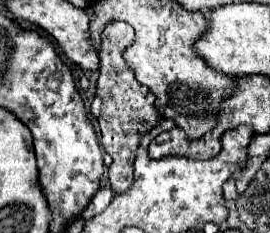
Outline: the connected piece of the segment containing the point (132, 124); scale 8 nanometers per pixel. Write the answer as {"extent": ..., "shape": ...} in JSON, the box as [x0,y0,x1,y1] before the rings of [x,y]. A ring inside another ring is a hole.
{"extent":[97,21,161,193],"shape":[[[111,21],[101,33],[101,39],[103,39],[99,53],[101,75],[97,81],[97,95],[101,97],[103,105],[101,105],[101,117],[97,121],[101,127],[101,143],[105,151],[113,157],[113,163],[109,165],[109,183],[115,193],[121,193],[133,183],[133,159],[141,143],[141,137],[147,135],[147,131],[151,131],[161,117],[153,109],[155,95],[135,79],[133,71],[127,67],[127,63],[121,57],[125,47],[133,43],[133,27],[123,21]]]}

